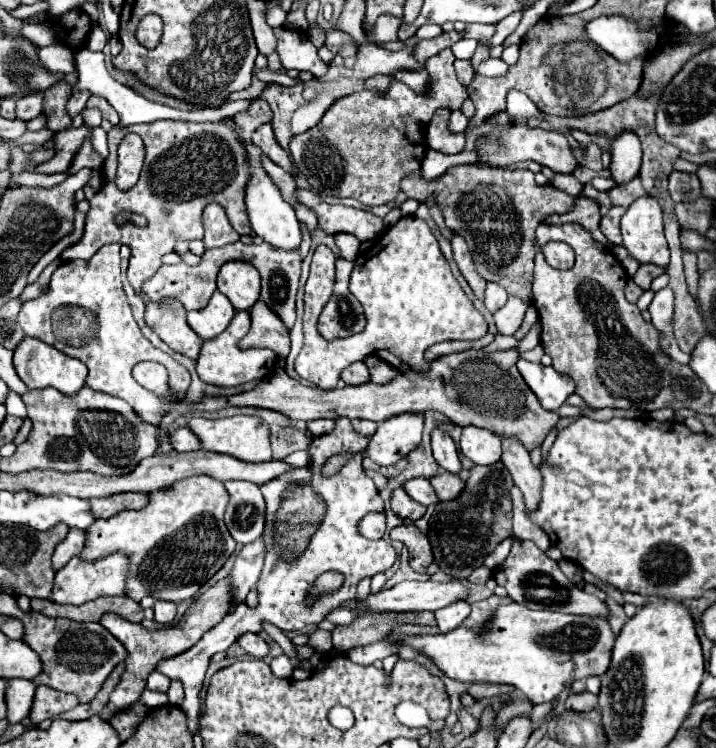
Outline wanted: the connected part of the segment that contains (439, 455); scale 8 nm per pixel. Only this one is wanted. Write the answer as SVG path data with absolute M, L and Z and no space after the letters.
M435 430L431 434L431 448L433 448L433 456L437 460L437 464L441 468L445 468L451 474L459 474L461 472L461 460L459 460L459 452L455 442L451 440L449 434Z

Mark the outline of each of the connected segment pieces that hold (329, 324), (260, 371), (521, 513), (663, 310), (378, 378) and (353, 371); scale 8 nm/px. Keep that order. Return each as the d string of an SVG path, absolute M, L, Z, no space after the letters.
M337 260L337 282L331 300L323 308L319 316L319 334L327 340L333 338L347 338L357 334L365 328L365 314L363 306L355 296L351 296L347 284L349 274L353 270L351 260Z
M247 310L237 312L233 316L231 324L227 326L227 330L223 334L219 334L219 338L203 342L203 348L197 358L197 374L203 382L213 384L213 386L237 386L237 384L245 384L251 380L263 380L263 376L269 376L273 372L273 366L277 364L275 352L257 350L257 348L241 350L237 346L239 340L249 332L249 326L251 326L249 312Z
M515 486L511 488L511 498L513 498L513 536L521 540L531 540L545 552L551 546L551 540L543 530L539 530L535 524L527 520L523 494L519 492L519 488Z
M667 286L667 288L659 290L659 292L655 292L655 298L653 298L651 306L649 306L649 312L651 312L651 318L653 318L653 326L661 334L663 352L665 354L669 352L669 356L673 360L681 362L681 364L689 364L691 356L679 350L679 346L675 342L675 336L673 336L673 328L669 326L671 316L673 316L673 300L675 300L675 296L671 292L671 286Z
M381 362L379 366L371 368L371 382L377 382L377 384L387 384L395 378L397 370L391 368L387 362Z
M355 362L341 372L341 380L345 384L363 384L369 382L369 368L363 362Z

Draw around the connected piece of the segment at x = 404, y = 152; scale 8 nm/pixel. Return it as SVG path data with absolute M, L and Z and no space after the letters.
M449 48L431 56L425 70L431 76L431 88L423 94L411 92L407 84L391 78L385 92L361 90L337 100L323 116L319 128L297 134L289 150L297 170L309 180L311 188L329 196L351 196L365 206L391 204L401 180L421 170L425 158L425 128L437 108L461 108L467 90L459 84L453 70L453 52Z

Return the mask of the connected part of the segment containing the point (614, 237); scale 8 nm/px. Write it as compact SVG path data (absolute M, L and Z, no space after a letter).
M613 206L601 220L601 232L607 236L611 244L621 244L621 232L619 232L619 220L625 214L623 206Z

